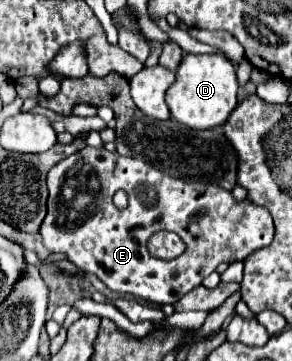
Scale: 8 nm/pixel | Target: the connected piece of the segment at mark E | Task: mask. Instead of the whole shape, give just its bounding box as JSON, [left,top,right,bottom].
[40,147,274,305]

